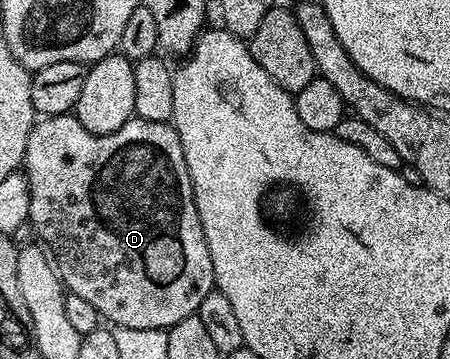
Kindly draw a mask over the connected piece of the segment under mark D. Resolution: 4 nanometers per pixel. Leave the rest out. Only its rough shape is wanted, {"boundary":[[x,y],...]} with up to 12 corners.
{"boundary":[[75,114],[24,142],[30,227],[101,320],[199,312],[182,141]]}

